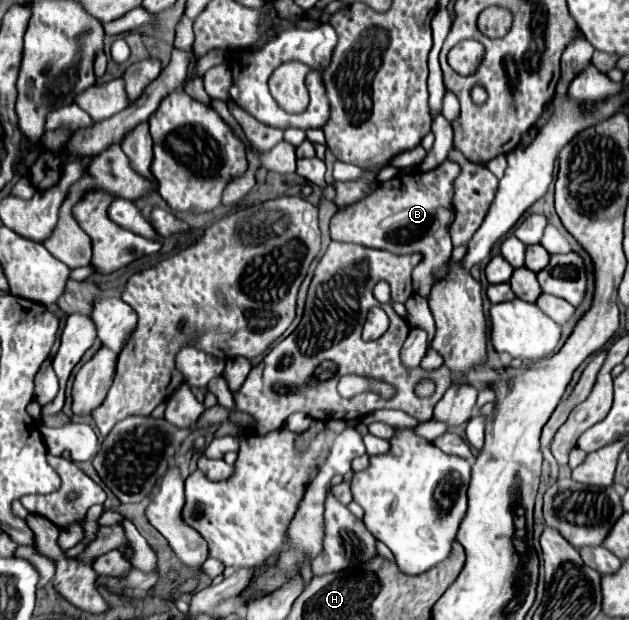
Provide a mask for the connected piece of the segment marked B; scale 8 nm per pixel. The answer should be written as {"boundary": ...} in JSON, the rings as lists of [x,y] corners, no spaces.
{"boundary":[[[442,162],[430,172],[404,172],[392,180],[380,182],[380,190],[376,190],[376,208],[362,208],[362,214],[336,214],[330,222],[330,236],[332,240],[344,240],[344,242],[356,242],[368,248],[382,248],[390,250],[394,254],[412,254],[420,252],[424,258],[420,266],[412,272],[412,280],[428,280],[428,292],[432,286],[442,280],[448,274],[448,260],[452,256],[452,242],[450,242],[450,224],[454,222],[454,180],[460,176],[462,168],[456,162]]]}

